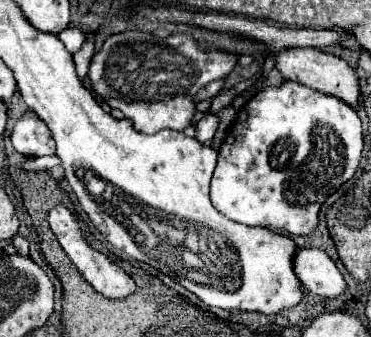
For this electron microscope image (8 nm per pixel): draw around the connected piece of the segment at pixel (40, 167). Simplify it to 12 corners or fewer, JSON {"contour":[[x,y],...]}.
{"contour":[[57,155],[35,157],[23,163],[27,171],[47,171],[61,165]]}

